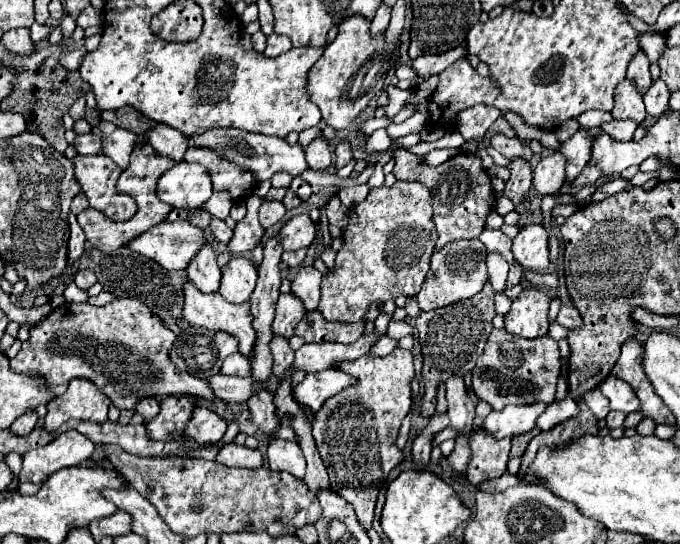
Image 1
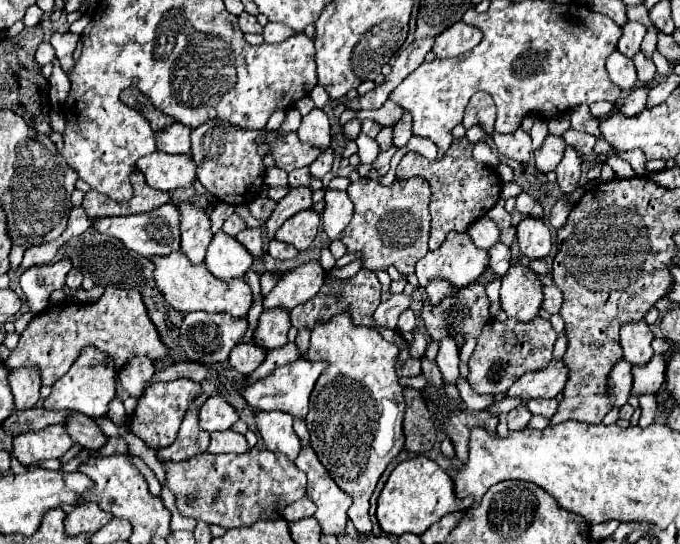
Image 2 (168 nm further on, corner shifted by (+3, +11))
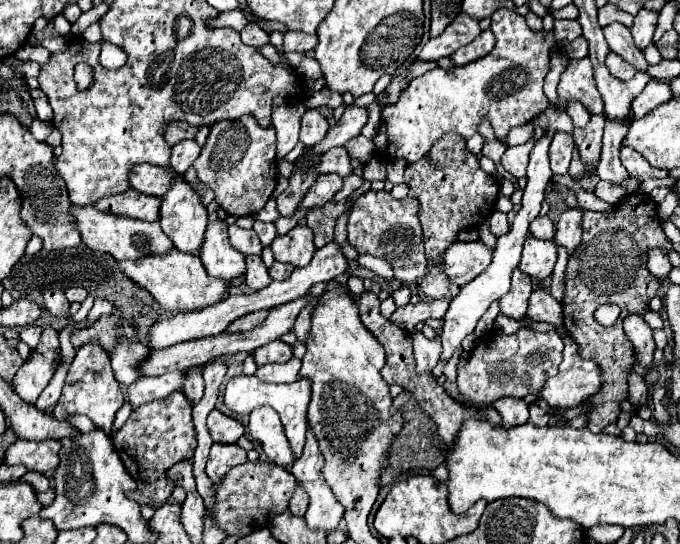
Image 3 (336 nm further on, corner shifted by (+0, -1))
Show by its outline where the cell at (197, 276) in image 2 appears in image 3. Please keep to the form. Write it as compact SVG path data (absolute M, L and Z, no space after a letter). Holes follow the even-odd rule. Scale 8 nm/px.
M172 250L168 256L148 256L140 260L124 260L120 262L120 270L138 286L146 288L158 304L166 312L188 312L188 310L200 310L208 308L220 300L226 298L230 284L220 278L210 278L204 272L204 266L200 258L192 254L184 254L180 250Z

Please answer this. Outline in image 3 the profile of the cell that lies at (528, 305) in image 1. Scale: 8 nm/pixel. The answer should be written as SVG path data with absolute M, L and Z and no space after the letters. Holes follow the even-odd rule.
M518 268L512 272L512 288L508 294L500 298L500 312L512 320L522 320L528 310L528 300L532 294L530 276L520 272Z

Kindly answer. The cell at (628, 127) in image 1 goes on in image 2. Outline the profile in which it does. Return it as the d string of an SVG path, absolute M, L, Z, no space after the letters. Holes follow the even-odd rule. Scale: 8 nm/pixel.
M639 86L635 88L621 104L621 112L625 116L637 116L641 110L645 110L645 104L647 104L647 94L649 94L649 86Z

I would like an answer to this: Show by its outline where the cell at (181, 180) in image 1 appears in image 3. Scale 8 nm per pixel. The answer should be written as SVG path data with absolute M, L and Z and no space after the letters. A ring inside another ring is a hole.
M140 164L130 172L130 186L136 188L142 194L148 196L164 196L168 192L170 184L174 184L176 172L172 168L162 168L162 166L150 166L150 164Z

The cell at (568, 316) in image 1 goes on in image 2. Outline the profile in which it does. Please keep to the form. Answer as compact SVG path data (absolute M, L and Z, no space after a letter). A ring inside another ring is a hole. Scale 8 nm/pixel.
M543 286L543 304L541 304L541 308L551 312L551 314L557 314L561 304L563 304L561 290L557 286Z

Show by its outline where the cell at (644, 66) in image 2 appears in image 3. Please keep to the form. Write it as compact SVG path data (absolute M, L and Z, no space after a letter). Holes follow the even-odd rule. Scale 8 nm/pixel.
M608 24L602 28L604 30L604 38L608 40L608 46L612 52L620 54L624 60L628 60L628 64L632 64L636 70L640 72L646 72L648 70L648 62L644 58L644 54L634 46L634 40L632 40L632 34L630 34L630 28L626 28L624 24Z

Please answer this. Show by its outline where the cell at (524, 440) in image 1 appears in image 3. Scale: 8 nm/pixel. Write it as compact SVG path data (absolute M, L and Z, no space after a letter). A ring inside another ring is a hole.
M500 398L494 402L494 408L502 414L504 426L520 426L528 420L528 406L516 398Z

